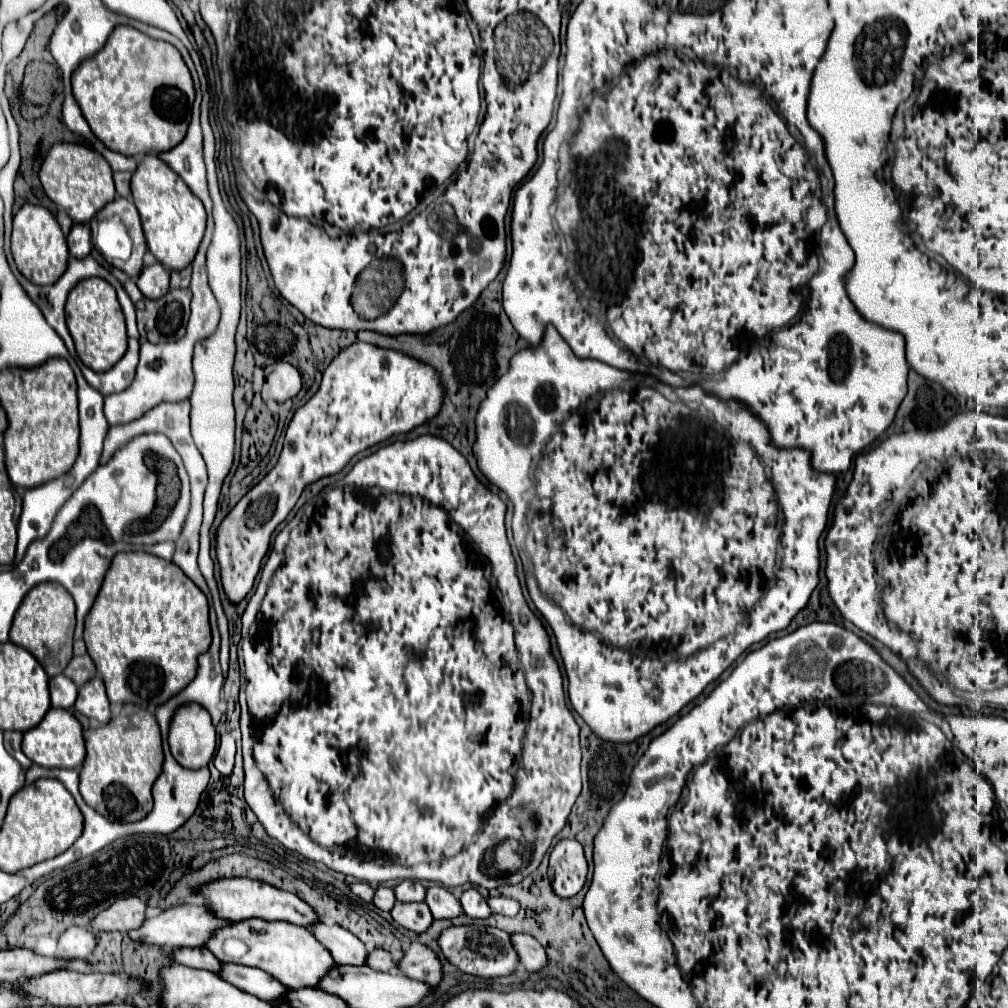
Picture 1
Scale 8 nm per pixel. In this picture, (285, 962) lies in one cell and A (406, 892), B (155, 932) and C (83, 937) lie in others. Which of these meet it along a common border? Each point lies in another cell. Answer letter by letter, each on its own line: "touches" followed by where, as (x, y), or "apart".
A: apart
B: touches (214, 931)
C: apart

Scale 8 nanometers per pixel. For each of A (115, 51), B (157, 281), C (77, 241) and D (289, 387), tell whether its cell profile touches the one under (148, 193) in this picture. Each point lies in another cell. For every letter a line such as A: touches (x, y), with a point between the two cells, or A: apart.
A: touches (148, 153)
B: touches (162, 265)
C: apart
D: apart

